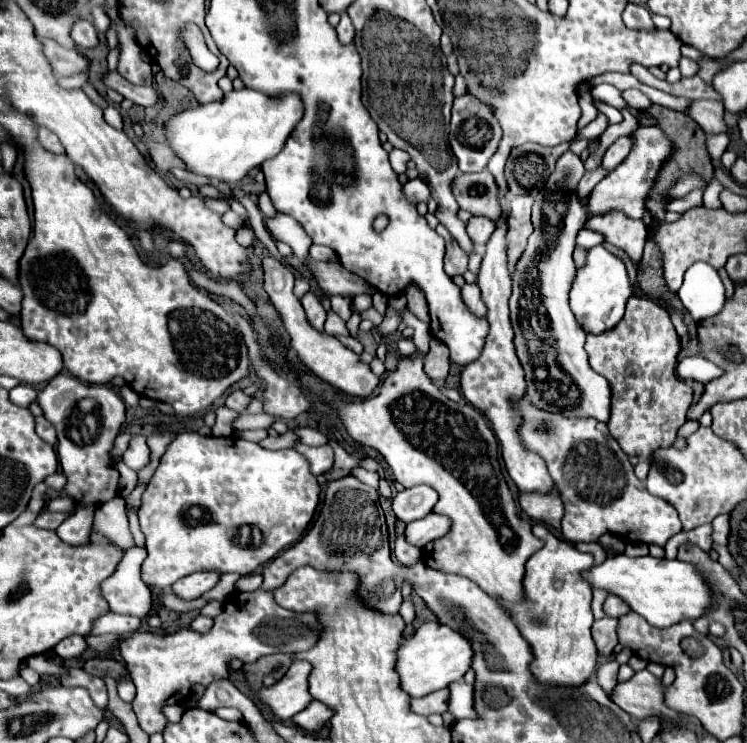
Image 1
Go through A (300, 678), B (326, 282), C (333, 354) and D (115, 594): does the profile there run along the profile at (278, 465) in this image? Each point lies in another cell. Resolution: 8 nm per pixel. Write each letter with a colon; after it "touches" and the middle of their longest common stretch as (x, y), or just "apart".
A: apart
B: apart
C: apart
D: touches (142, 565)

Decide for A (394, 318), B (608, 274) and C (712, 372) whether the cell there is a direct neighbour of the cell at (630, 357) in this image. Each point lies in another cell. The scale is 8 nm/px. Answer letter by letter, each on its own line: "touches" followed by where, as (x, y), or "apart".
A: apart
B: touches (616, 323)
C: touches (678, 373)

